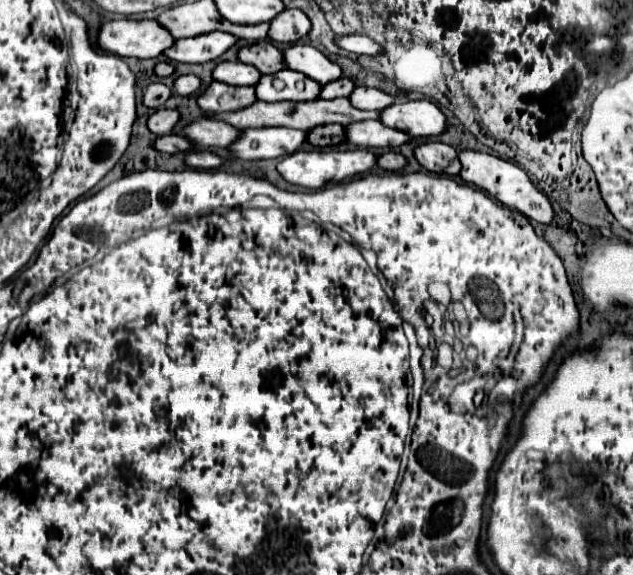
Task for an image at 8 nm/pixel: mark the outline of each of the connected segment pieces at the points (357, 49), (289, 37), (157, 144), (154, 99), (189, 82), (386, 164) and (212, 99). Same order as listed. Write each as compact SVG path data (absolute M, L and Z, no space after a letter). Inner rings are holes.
M342 35L334 39L336 47L348 51L348 53L356 53L356 55L376 55L380 53L380 45L376 45L370 37L366 35Z
M286 9L286 11L282 11L282 15L276 15L270 21L268 39L276 41L276 43L296 43L308 35L310 27L312 25L302 11Z
M170 133L170 135L162 135L162 137L156 137L156 141L152 143L152 149L158 151L158 153L178 153L178 151L190 151L190 141L184 139L182 135L176 135L176 133Z
M152 83L152 85L146 87L146 91L144 91L144 95L142 95L142 103L144 103L146 107L160 109L160 107L166 103L166 99L170 97L170 93L172 93L172 91L170 91L166 85L162 85L162 83Z
M180 75L174 79L174 91L178 95L190 95L200 87L200 79L194 75Z
M386 151L386 153L376 155L376 165L386 171L398 171L400 167L406 165L406 159L396 151Z
M212 81L208 89L202 95L198 95L198 107L202 107L202 111L212 113L238 111L252 105L254 101L254 87L234 87L218 81Z

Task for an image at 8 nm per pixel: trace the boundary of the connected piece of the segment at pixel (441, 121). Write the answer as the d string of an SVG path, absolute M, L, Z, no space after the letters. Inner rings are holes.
M428 99L392 103L382 111L380 121L386 127L404 131L412 137L432 137L446 129L444 113Z

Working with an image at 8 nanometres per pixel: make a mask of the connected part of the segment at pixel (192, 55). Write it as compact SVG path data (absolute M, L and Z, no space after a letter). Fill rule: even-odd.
M210 31L210 35L196 35L194 39L176 39L172 47L168 47L164 51L164 57L170 59L170 61L176 61L176 63L206 63L206 61L212 61L212 59L218 59L228 47L232 47L238 39L230 33L224 33L224 31Z

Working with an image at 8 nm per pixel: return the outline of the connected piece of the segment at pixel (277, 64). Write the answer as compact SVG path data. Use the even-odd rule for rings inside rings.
M258 41L252 45L244 45L238 51L238 61L254 65L260 73L276 73L280 69L284 69L282 63L282 53L276 45L272 45L270 41Z

